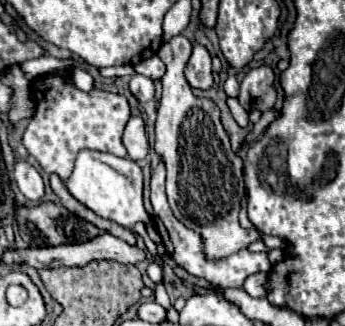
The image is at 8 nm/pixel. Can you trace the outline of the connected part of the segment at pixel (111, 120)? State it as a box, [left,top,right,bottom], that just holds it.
[23,68,129,182]

